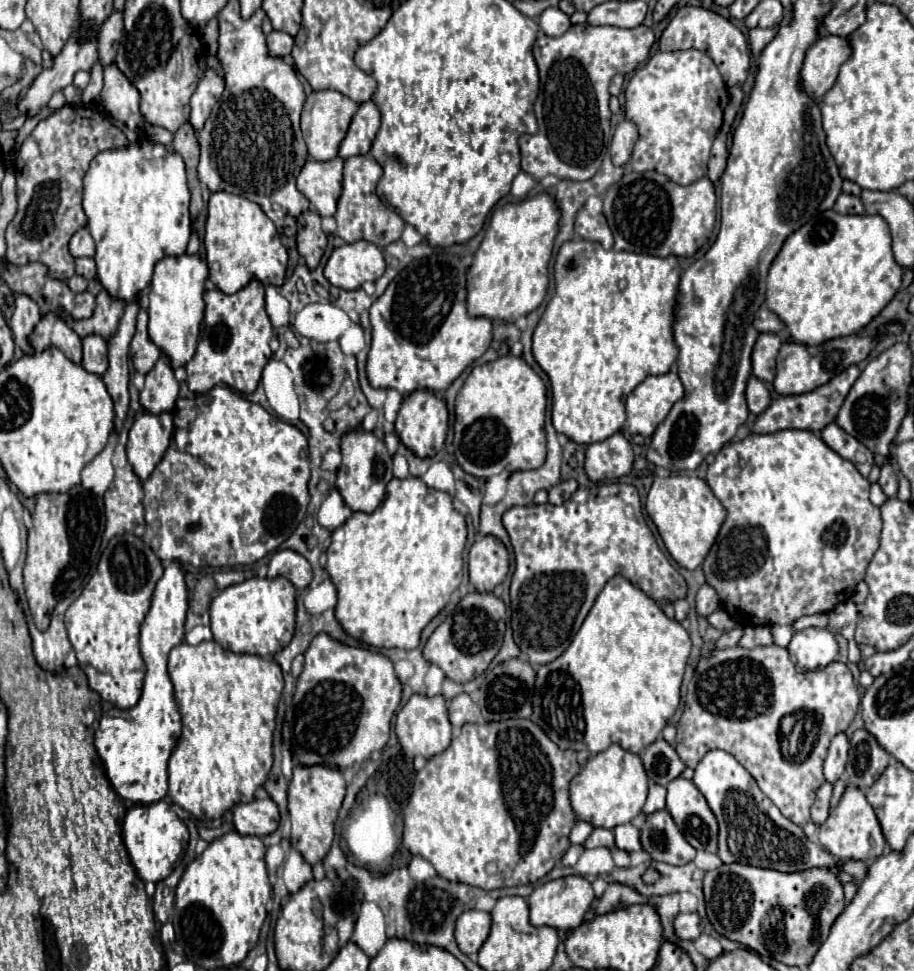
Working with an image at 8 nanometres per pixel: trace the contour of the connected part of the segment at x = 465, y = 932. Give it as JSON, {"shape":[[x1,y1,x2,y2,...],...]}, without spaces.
{"shape":[[470,909,456,919,456,941,462,953,474,955,490,933,490,913]]}

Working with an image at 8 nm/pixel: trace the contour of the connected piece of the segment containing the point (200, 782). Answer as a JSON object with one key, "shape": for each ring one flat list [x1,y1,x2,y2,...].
{"shape":[[204,641,200,645,176,645,168,657,168,673,184,725,182,737,168,761,168,797,200,821,218,819,236,803,252,801,254,791,268,779,272,769,276,707,284,689,282,669,276,661,268,661,258,655,238,655,222,649,216,641]]}

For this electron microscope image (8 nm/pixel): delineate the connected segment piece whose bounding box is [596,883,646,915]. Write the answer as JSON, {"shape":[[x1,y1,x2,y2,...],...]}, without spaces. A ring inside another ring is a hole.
{"shape":[[610,883,608,889,604,891,604,895,600,897,600,903,596,905,596,913,610,913,616,911,620,907,626,905,634,905,634,903,646,903,646,897,642,897,636,889,622,885,622,883]]}

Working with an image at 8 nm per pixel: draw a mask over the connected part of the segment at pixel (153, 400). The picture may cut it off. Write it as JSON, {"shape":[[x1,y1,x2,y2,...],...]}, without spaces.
{"shape":[[162,355,154,369,146,375,146,385,140,391,140,405,146,413,166,413,174,409,178,399,178,381,166,355]]}

